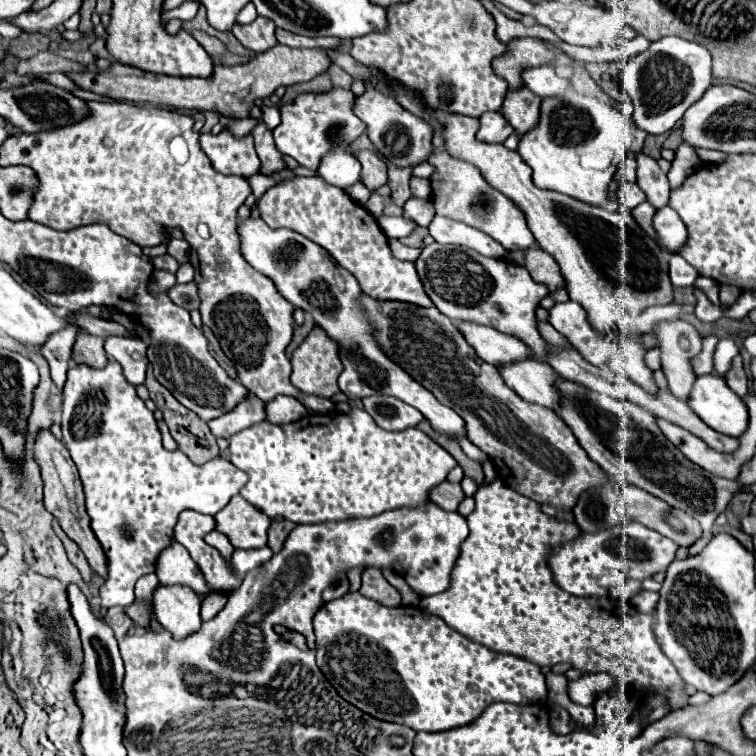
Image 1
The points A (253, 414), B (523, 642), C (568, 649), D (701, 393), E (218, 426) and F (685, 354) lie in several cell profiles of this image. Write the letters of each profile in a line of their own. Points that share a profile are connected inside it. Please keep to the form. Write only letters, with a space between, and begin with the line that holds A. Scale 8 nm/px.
A E
B C
D
F

